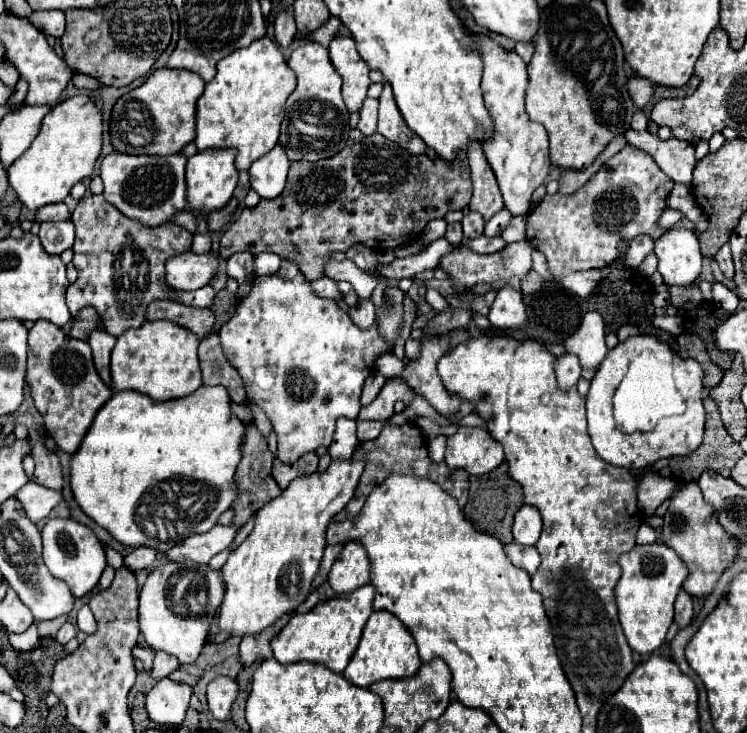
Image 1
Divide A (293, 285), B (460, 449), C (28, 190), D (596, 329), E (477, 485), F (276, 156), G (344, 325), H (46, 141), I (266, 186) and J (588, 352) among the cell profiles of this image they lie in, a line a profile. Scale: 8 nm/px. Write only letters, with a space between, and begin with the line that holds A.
A G
B
C H
D J
E
F I

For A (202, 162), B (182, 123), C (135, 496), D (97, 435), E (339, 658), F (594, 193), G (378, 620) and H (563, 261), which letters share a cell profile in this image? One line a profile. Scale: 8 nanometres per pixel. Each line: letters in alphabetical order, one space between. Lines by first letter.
A
B
C D
E
F H
G

